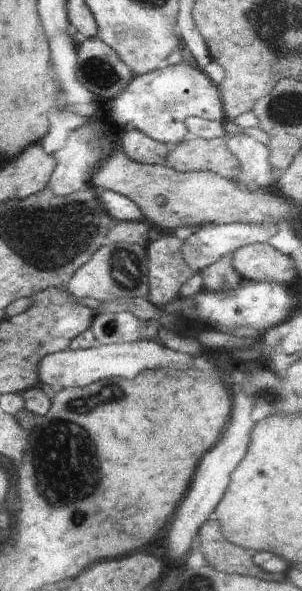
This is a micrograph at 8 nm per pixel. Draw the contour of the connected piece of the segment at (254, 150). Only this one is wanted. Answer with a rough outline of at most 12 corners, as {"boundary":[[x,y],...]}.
{"boundary":[[248,136],[226,140],[240,160],[236,182],[244,190],[276,182],[268,148]]}

